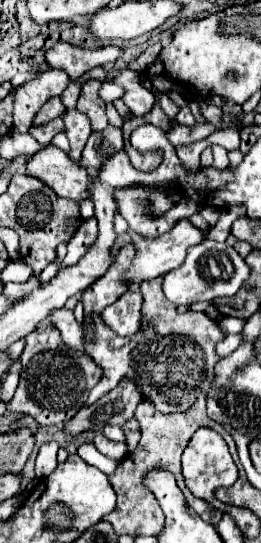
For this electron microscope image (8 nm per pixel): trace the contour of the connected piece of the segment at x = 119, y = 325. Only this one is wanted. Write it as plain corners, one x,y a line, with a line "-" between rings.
130,288
124,292
114,304
102,310
102,320
118,334
118,336
132,336
142,326
142,292

